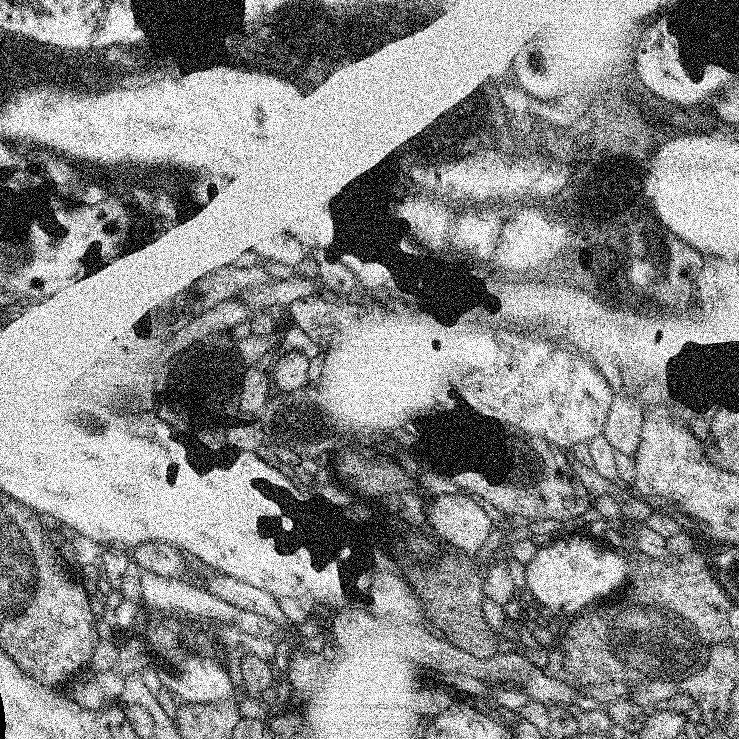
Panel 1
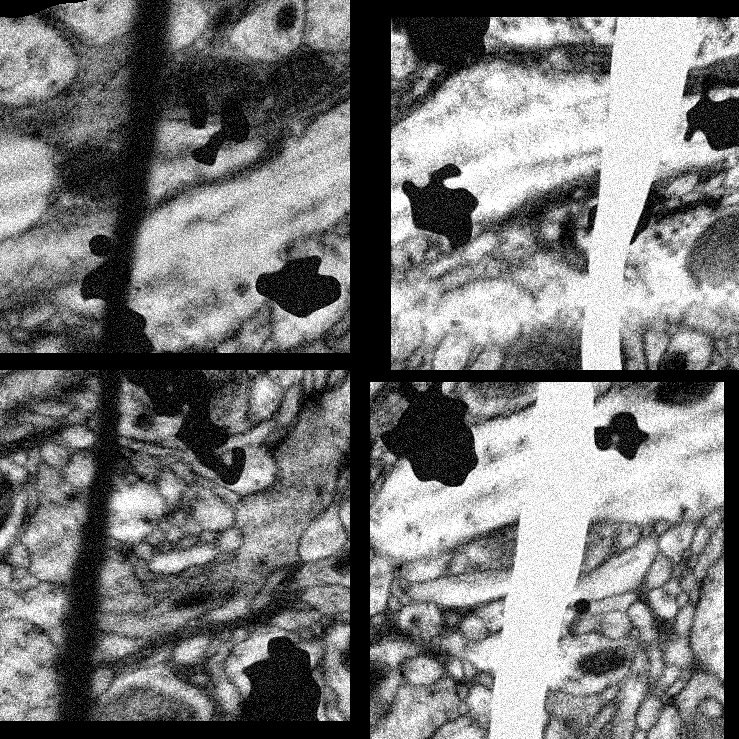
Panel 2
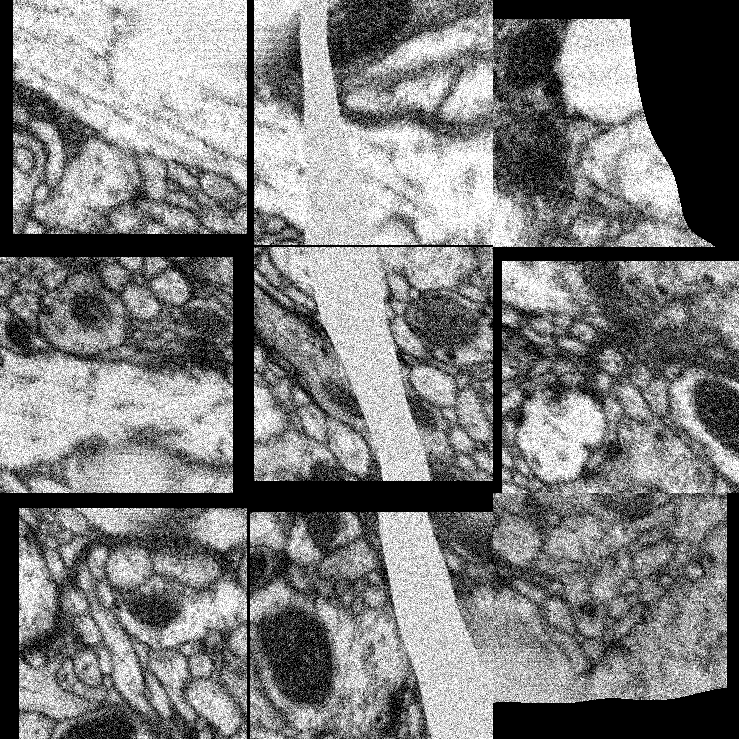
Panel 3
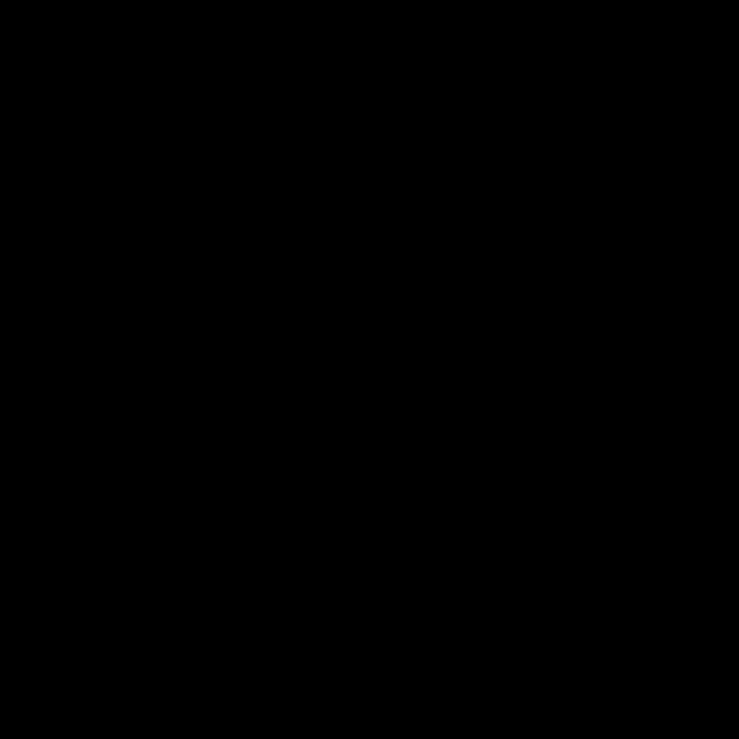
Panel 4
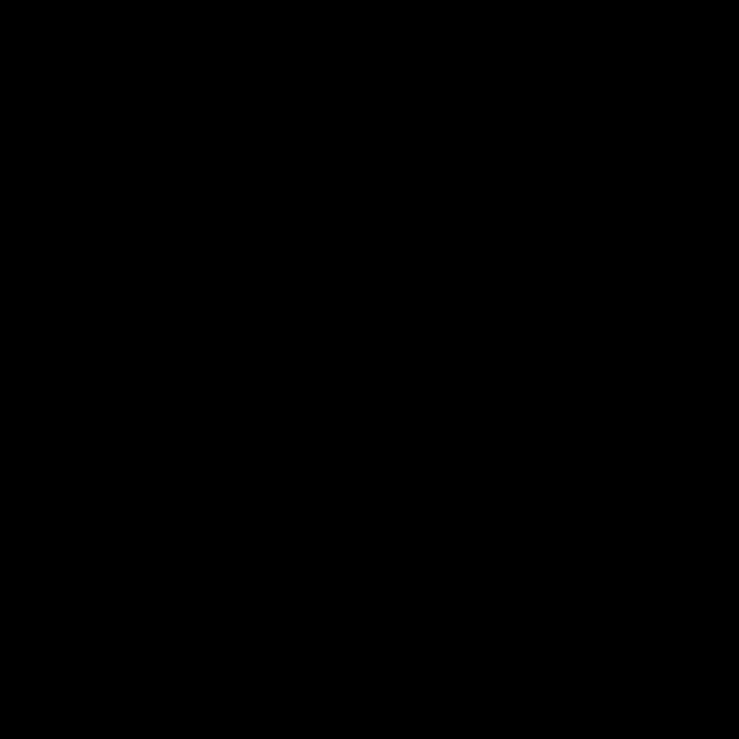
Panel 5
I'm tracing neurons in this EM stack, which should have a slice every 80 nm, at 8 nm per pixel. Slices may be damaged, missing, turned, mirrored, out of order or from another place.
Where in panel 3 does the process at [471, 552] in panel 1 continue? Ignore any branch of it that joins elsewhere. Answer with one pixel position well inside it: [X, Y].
[435, 385]

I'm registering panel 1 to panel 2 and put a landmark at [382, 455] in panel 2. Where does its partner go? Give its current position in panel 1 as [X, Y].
[303, 472]

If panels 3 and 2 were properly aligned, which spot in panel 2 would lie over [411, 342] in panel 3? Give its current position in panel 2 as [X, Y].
[243, 417]

